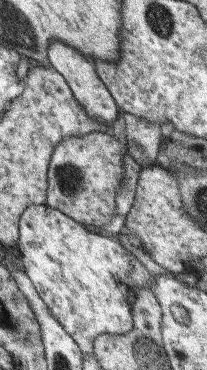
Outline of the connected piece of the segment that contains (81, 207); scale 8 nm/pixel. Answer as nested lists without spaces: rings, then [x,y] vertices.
[[[92,132],[78,137],[65,137],[55,145],[47,167],[47,201],[44,205],[60,210],[85,226],[99,227],[109,223],[115,214],[114,195],[116,195],[116,191],[120,187],[120,179],[122,179],[122,153],[127,150],[125,147],[121,151],[120,143],[114,139],[111,133],[107,132]]]

